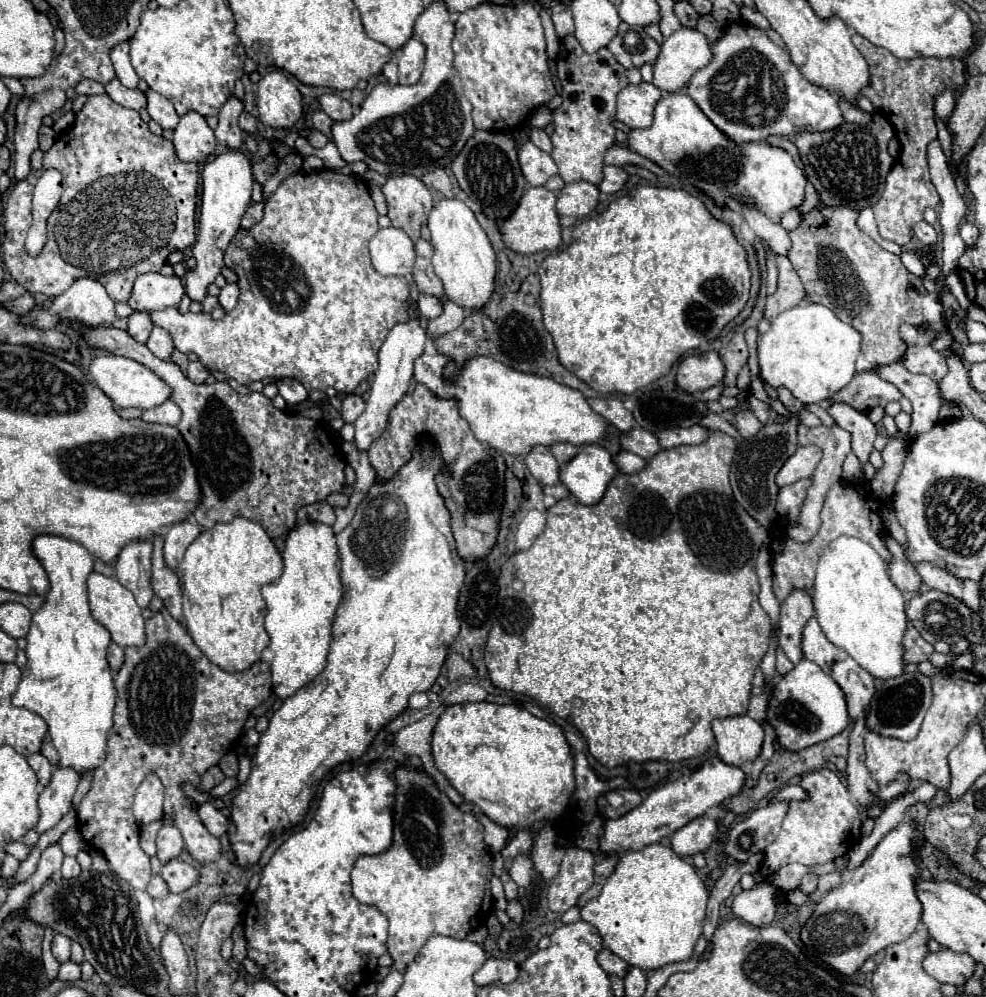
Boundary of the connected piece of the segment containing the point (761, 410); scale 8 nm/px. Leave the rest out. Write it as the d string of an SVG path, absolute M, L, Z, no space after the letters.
M749 396L749 398L747 398L747 404L749 404L749 408L755 412L755 416L761 420L761 424L765 424L765 422L767 422L767 416L769 416L769 406L767 406L765 402L757 400L755 396Z

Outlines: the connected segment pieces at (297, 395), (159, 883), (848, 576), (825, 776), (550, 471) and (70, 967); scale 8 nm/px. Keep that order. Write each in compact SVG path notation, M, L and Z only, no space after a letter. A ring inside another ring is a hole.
M293 378L277 380L277 388L279 388L279 394L285 398L287 404L299 404L307 398L307 390L303 388L303 384L293 380Z
M153 876L151 882L147 884L147 894L153 896L153 898L165 898L169 894L167 882L161 876Z
M839 536L821 554L813 586L813 606L823 634L871 676L889 680L905 672L905 598L887 574L887 562L863 540Z
M821 768L805 774L799 786L807 792L807 798L789 802L789 810L783 820L781 832L765 848L765 858L759 868L759 874L763 878L771 876L773 872L791 862L799 862L805 866L833 862L837 856L847 854L847 850L853 846L853 836L851 836L853 820L849 820L849 794L847 786L841 780L841 774L829 768Z
M535 446L525 458L529 472L539 480L539 484L559 484L559 462L547 446Z
M67 960L59 968L59 980L73 980L73 976L81 976L81 966Z

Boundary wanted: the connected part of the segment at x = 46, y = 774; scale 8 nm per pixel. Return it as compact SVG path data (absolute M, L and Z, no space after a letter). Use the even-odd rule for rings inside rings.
M41 752L31 754L27 760L29 760L31 768L35 770L35 774L37 774L39 782L41 782L43 786L47 786L47 784L49 784L49 780L51 780L51 772L53 772L53 766L49 764L49 760L47 760Z

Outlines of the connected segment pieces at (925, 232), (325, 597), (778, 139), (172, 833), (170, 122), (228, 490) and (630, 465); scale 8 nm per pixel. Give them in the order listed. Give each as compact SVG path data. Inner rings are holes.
M921 220L921 222L913 228L913 234L915 234L923 244L927 244L927 246L931 246L931 244L937 242L937 232L935 232L935 228L933 228L931 224L927 224L925 220Z
M307 522L293 530L285 542L283 564L283 576L261 588L267 602L265 630L271 638L269 648L275 654L271 662L273 692L281 700L293 696L301 686L309 684L327 664L331 626L343 596L337 544L331 526Z
M769 136L767 140L769 140L769 144L775 144L779 148L785 148L787 152L791 152L795 156L795 160L799 158L799 150L797 150L797 146L793 144L793 140L789 136Z
M163 824L157 834L157 858L161 864L167 864L173 858L179 858L183 852L181 832L173 824Z
M147 90L145 94L147 94L147 102L149 102L149 104L147 104L147 112L151 114L151 118L153 118L161 128L171 128L171 130L175 130L175 126L179 124L179 116L177 116L173 104L171 104L167 98L163 98L161 94L153 92L153 90Z
M71 326L81 330L89 346L133 358L171 386L171 398L183 410L177 428L183 432L183 438L191 448L191 458L195 460L203 490L203 500L193 516L199 524L205 524L205 528L243 516L259 522L275 540L295 526L295 514L301 506L323 502L329 494L341 492L345 486L343 458L315 420L289 416L283 410L277 410L261 392L243 396L225 382L193 384L175 362L157 358L145 344L135 342L125 330L111 326ZM201 388L209 388L211 392L201 396Z
M625 450L619 456L615 456L613 460L619 466L619 472L623 472L623 474L635 474L635 472L643 470L647 464L647 460L643 460L641 456L637 456L633 452L625 452Z

